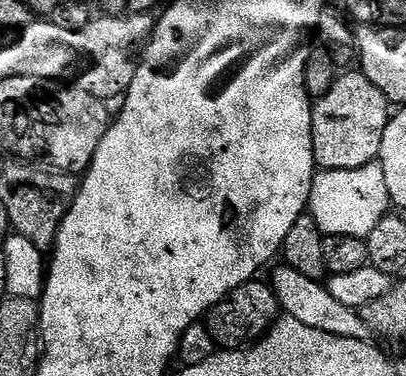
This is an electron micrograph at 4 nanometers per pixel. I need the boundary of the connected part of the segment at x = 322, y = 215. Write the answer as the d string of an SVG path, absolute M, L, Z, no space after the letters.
M378 162L348 171L319 171L311 182L311 214L324 236L357 235L365 237L388 214L389 200L385 177Z

